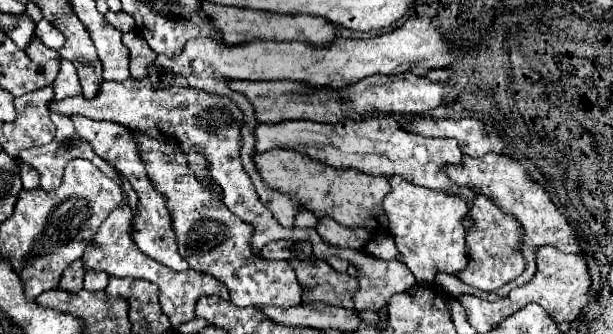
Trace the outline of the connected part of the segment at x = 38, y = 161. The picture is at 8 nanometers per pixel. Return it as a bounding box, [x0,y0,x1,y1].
[20,113,116,191]

